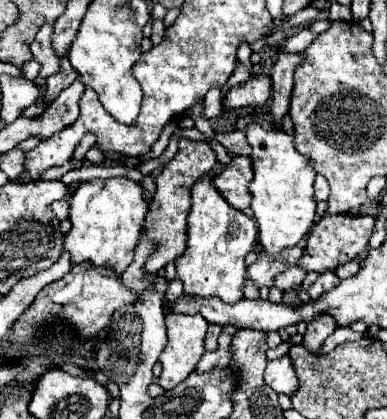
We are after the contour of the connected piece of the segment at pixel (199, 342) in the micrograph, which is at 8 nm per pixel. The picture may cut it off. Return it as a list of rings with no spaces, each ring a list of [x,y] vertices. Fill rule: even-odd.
[[[166,314],[168,344],[160,354],[162,374],[158,384],[166,390],[178,386],[194,370],[204,354],[204,338],[208,332],[208,322],[196,314]]]

